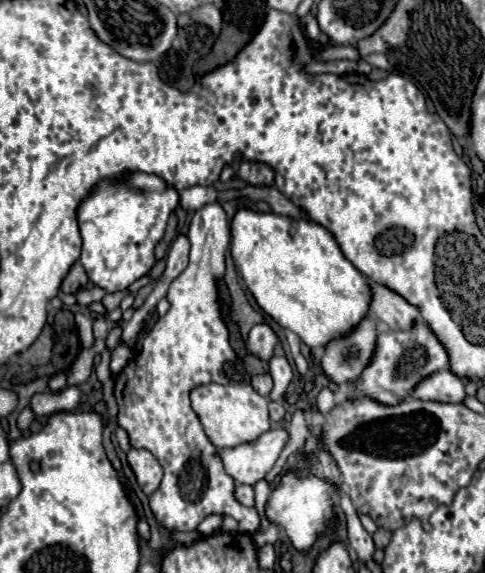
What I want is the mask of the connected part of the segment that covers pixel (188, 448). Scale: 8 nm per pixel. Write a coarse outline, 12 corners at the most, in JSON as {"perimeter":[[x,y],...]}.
{"perimeter":[[219,202],[189,222],[169,312],[115,380],[119,426],[165,476],[165,530],[211,514],[255,534],[189,388],[229,384]]}

